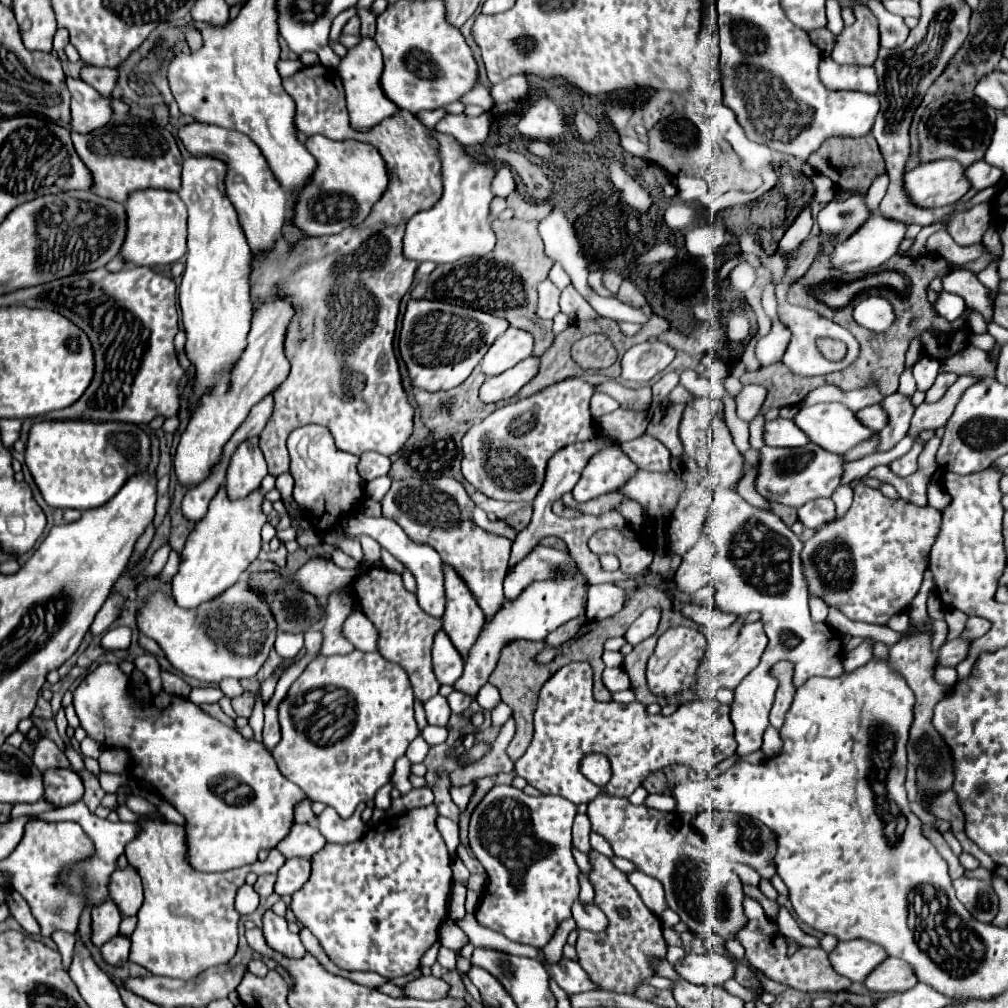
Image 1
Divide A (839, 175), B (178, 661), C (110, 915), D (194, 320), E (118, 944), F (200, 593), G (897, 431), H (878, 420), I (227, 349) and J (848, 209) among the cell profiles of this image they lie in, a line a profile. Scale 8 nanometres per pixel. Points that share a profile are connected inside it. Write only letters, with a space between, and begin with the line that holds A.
A
B
C
D I
E
F
G
H
J

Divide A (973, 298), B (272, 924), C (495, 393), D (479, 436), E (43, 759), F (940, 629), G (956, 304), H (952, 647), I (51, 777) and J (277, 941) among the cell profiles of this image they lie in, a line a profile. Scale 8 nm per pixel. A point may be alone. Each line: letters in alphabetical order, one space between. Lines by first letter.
A
B J
C
D
E
F
G
H
I

